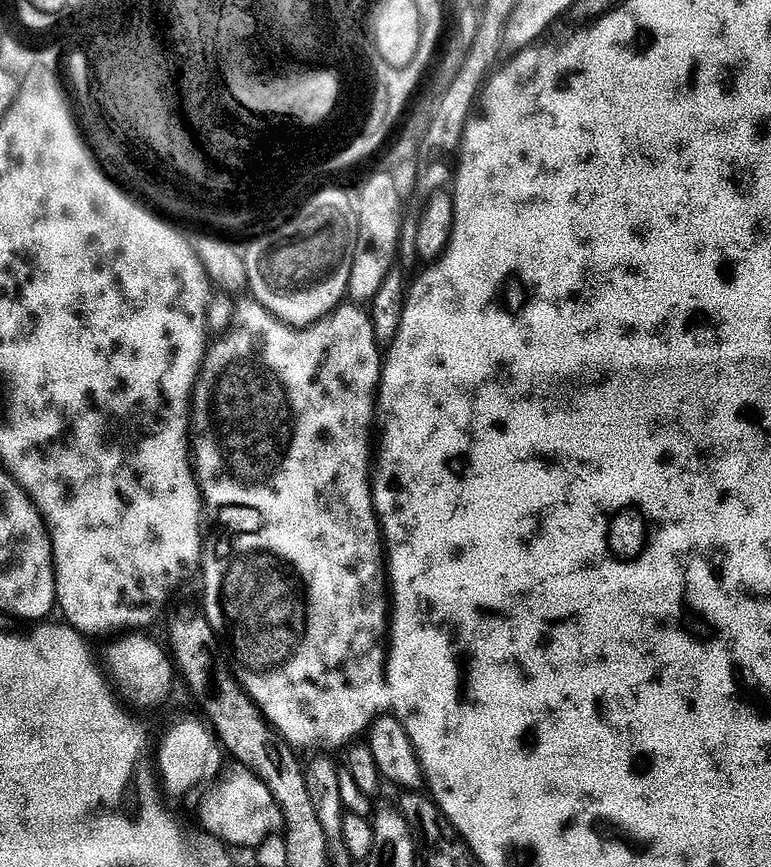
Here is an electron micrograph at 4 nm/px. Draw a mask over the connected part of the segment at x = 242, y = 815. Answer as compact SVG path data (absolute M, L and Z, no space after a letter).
M236 766L233 769L228 777L225 775L215 785L217 788L200 808L200 818L205 830L213 832L210 834L225 845L255 850L268 836L279 833L285 827L284 814L276 801L276 793L271 792L249 768Z

